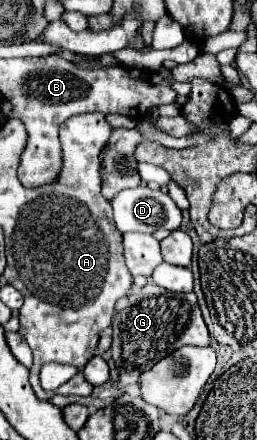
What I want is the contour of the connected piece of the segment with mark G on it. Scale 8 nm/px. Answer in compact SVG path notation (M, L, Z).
M154 283L144 285L138 293L128 297L128 307L114 315L112 329L114 329L112 357L120 373L120 381L98 385L88 397L55 395L50 399L52 404L62 409L71 403L82 403L90 409L90 413L94 413L96 409L112 403L118 395L122 395L128 383L136 383L140 373L144 373L148 367L152 367L172 351L180 349L182 345L200 345L200 347L210 345L210 335L202 319L196 295L172 293Z

